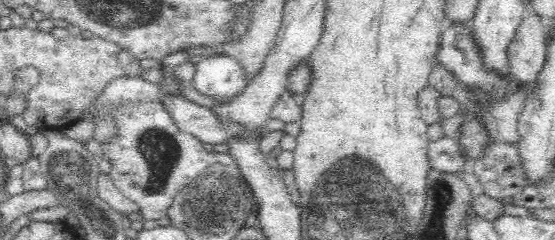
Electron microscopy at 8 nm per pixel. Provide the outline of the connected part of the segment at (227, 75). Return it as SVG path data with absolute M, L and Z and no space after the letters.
M226 55L204 57L196 63L192 87L214 97L234 95L244 87L242 68Z

